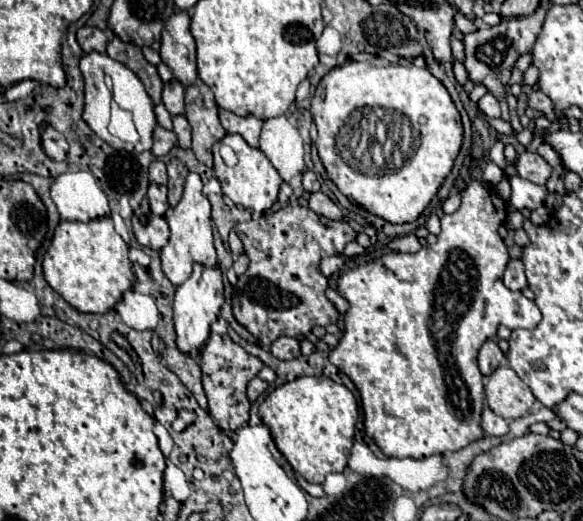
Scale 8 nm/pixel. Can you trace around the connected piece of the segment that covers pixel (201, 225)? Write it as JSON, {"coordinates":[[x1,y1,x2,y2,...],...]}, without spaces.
{"coordinates":[[194,172,188,174,184,196,178,202,176,208,170,208,166,212,166,220,168,220,168,226,172,230,172,236,170,236,168,246,164,246,160,250,160,262,162,262,162,272,166,274,166,278,174,286,180,286,192,274,194,264,202,264,206,268,216,266,216,250,214,250,214,244,212,244,210,202,202,194,202,180,200,180,198,174,194,174]]}

